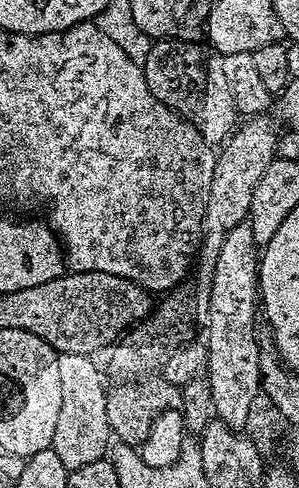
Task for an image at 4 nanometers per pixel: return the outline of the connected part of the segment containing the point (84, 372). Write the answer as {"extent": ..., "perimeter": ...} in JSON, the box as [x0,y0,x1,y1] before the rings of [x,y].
{"extent":[50,353,113,472],"perimeter":[[[59,353],[57,371],[61,377],[61,414],[57,414],[57,430],[53,430],[50,448],[65,462],[68,472],[108,455],[113,437],[107,417],[107,393],[94,359],[85,354]]]}

